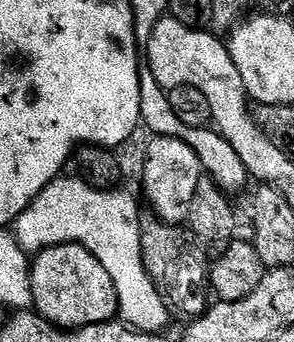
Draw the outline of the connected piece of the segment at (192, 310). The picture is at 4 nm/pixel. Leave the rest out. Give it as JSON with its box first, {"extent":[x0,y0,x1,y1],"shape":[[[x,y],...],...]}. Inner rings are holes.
{"extent":[141,211,211,319],"shape":[[[145,211],[141,214],[141,250],[147,275],[151,275],[151,283],[155,283],[155,291],[159,291],[159,299],[163,299],[170,314],[196,319],[209,308],[211,257],[194,233],[157,217],[152,211]]]}

